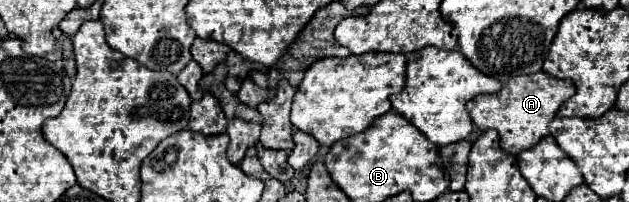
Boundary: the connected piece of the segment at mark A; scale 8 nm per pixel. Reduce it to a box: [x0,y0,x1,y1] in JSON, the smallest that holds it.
[468,71,574,155]

